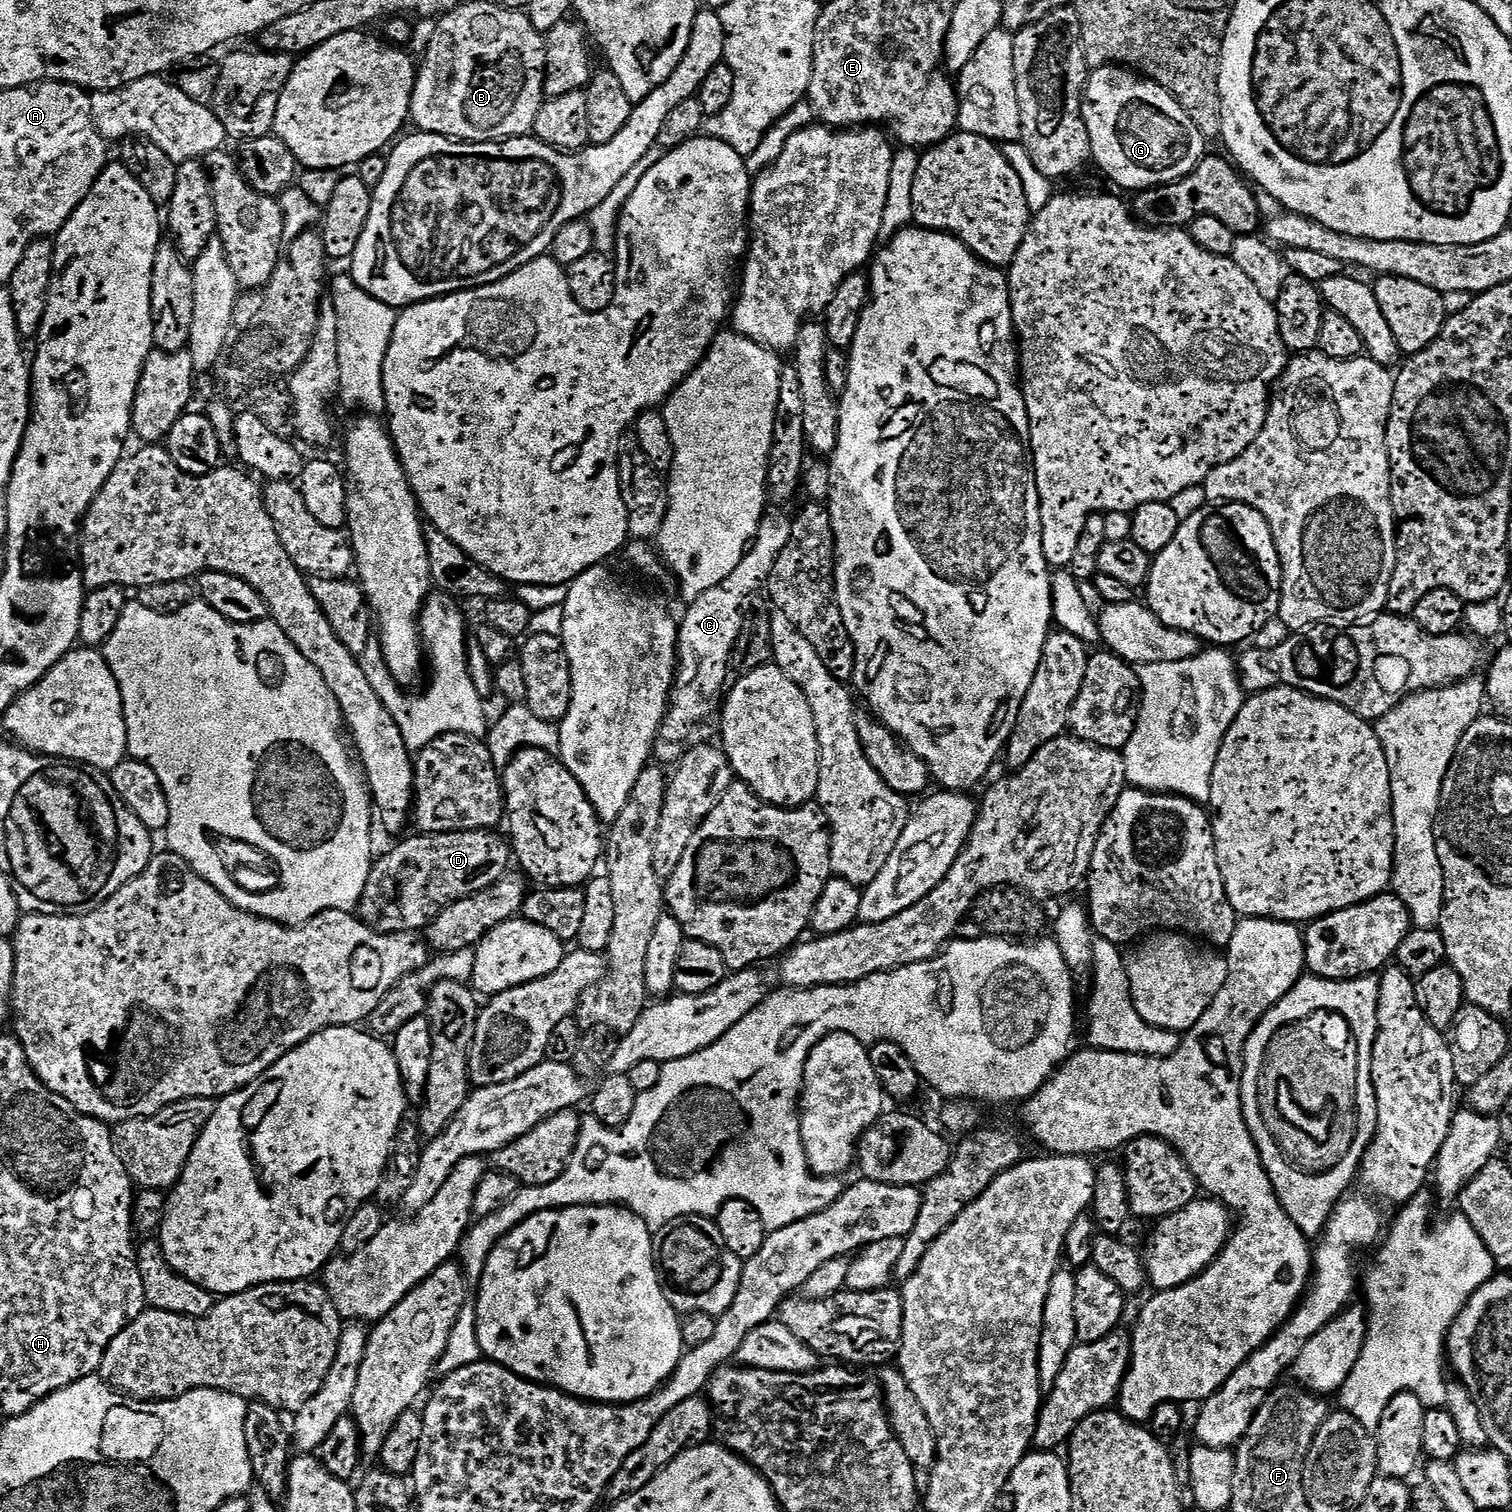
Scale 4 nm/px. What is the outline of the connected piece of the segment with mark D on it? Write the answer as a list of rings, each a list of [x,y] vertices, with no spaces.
[[[485,830],[482,832],[433,832],[431,834],[415,834],[409,840],[401,839],[400,845],[397,848],[392,848],[384,857],[377,859],[373,863],[370,874],[368,875],[368,881],[364,887],[364,892],[360,896],[360,903],[358,905],[359,919],[363,920],[369,928],[372,928],[376,932],[383,932],[385,934],[389,932],[415,932],[419,933],[421,930],[427,929],[428,925],[440,915],[441,911],[448,907],[449,904],[453,904],[456,900],[465,900],[468,896],[475,896],[478,892],[485,892],[491,884],[497,884],[501,878],[503,878],[509,871],[510,865],[510,848],[507,843],[504,844],[496,837],[497,833],[492,830]]]

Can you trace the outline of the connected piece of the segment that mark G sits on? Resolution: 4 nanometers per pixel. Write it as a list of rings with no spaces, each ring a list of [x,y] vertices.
[[[1109,66],[1095,69],[1089,75],[1082,93],[1084,105],[1084,125],[1090,134],[1092,160],[1120,188],[1147,190],[1158,188],[1161,184],[1172,184],[1181,180],[1196,169],[1198,162],[1204,159],[1204,132],[1182,110],[1182,106],[1162,86],[1153,80],[1130,74],[1124,66]]]

